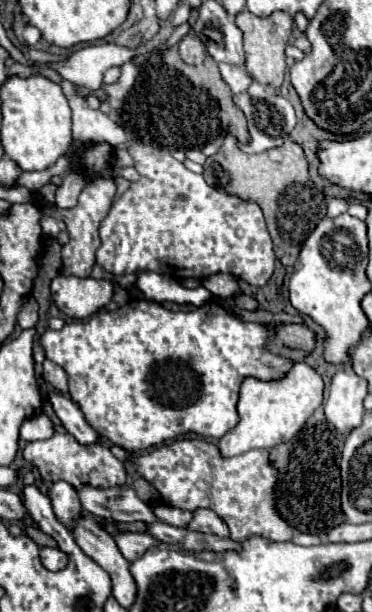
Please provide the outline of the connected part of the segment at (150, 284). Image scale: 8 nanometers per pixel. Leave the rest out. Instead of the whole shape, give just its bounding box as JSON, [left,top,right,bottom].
[136,271,212,306]

